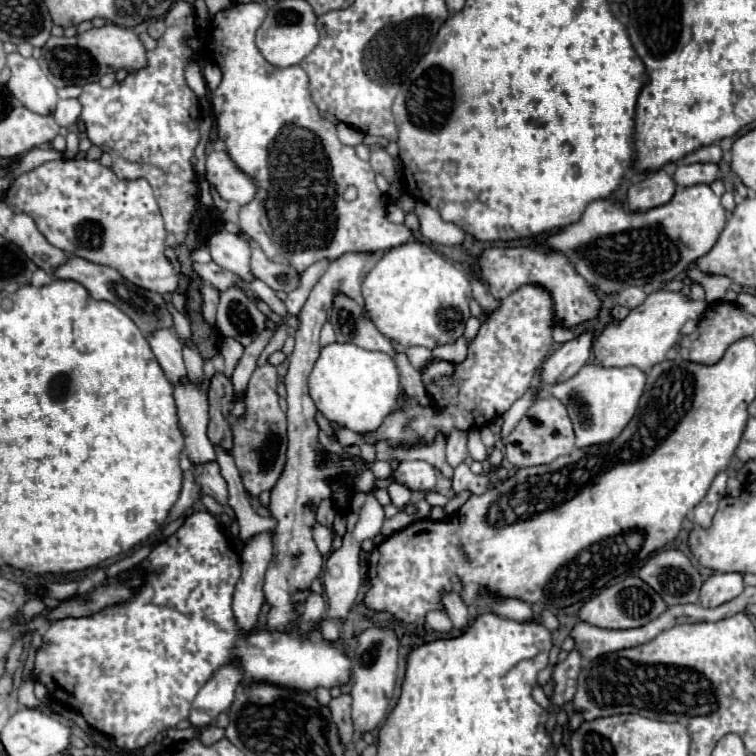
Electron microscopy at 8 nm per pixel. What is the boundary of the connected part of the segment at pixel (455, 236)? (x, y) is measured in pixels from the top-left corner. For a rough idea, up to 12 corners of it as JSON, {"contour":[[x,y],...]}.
{"contour":[[417,202],[421,234],[433,244],[453,246],[467,236],[437,210]]}

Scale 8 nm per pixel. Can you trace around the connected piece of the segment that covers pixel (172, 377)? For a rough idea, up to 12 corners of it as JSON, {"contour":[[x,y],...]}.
{"contour":[[155,330],[149,346],[171,384],[187,378],[173,330]]}

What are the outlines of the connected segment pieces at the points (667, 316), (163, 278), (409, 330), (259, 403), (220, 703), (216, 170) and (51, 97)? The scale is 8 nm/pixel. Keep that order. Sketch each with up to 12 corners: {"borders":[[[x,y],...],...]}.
{"borders":[[[659,290],[593,344],[601,366],[649,372],[697,302]],[[99,160],[21,174],[7,206],[57,248],[173,294],[145,178]],[[431,246],[387,250],[361,294],[405,348],[455,342],[467,276]],[[275,366],[255,368],[233,458],[251,496],[271,490],[287,452]],[[223,666],[199,690],[189,712],[193,728],[225,712],[243,678]],[[227,152],[207,156],[205,178],[221,198],[247,204],[257,182]],[[7,54],[7,88],[35,114],[53,114],[57,88],[35,58]]]}

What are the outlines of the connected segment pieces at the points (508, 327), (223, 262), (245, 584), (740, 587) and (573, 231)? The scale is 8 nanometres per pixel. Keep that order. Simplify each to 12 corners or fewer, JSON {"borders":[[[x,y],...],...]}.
{"borders":[[[517,288],[463,362],[431,360],[365,442],[483,428],[551,354],[551,294]],[[227,230],[209,238],[213,262],[251,282],[251,244]],[[273,530],[255,534],[241,552],[243,574],[233,612],[243,632],[257,626],[265,602],[263,574]],[[711,574],[701,606],[721,606],[745,590],[741,574]],[[707,184],[595,200],[541,242],[595,290],[667,284],[727,216]]]}

